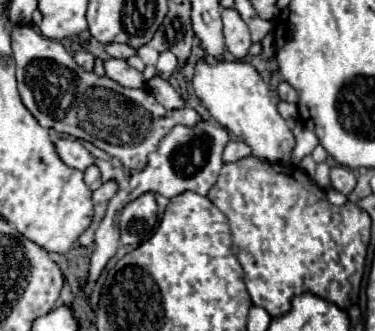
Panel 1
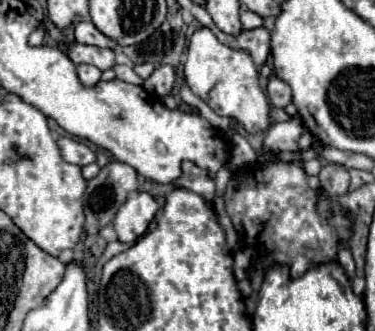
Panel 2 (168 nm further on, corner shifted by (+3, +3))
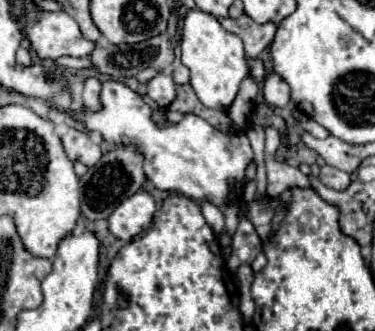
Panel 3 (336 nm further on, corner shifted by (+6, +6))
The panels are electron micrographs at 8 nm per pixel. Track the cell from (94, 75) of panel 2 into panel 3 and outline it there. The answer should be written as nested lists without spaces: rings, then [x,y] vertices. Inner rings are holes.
[[[86,78],[86,82],[84,82],[84,104],[92,112],[100,110],[100,90],[102,90],[102,84],[98,78]]]

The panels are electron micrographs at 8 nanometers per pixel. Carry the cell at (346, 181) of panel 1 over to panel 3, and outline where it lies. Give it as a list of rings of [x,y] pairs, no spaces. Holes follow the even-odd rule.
[[[322,166],[320,168],[320,180],[332,190],[346,190],[350,186],[350,174],[334,168],[334,166]]]

